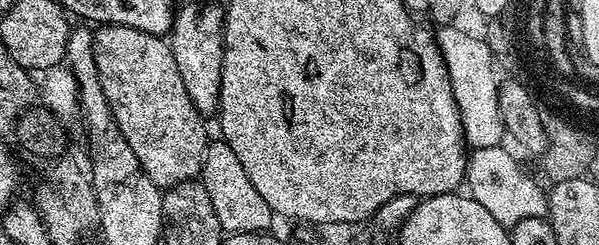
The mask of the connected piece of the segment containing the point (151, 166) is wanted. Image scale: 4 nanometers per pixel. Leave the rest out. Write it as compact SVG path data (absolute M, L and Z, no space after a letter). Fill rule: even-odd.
M102 24L92 33L99 86L103 86L111 114L147 178L159 186L170 186L200 177L206 121L187 95L168 43L160 36L122 24Z

